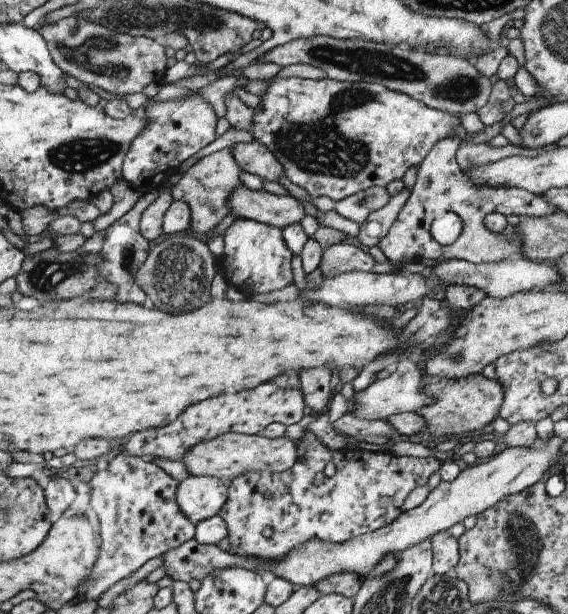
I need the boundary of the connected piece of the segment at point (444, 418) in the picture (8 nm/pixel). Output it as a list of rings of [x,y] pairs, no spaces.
[[[482,373],[471,374],[458,380],[441,379],[428,383],[428,386],[423,385],[422,393],[427,393],[432,402],[415,413],[423,417],[427,429],[437,437],[453,434],[458,438],[463,433],[479,431],[499,416],[504,400],[502,385],[497,380],[485,378]]]

